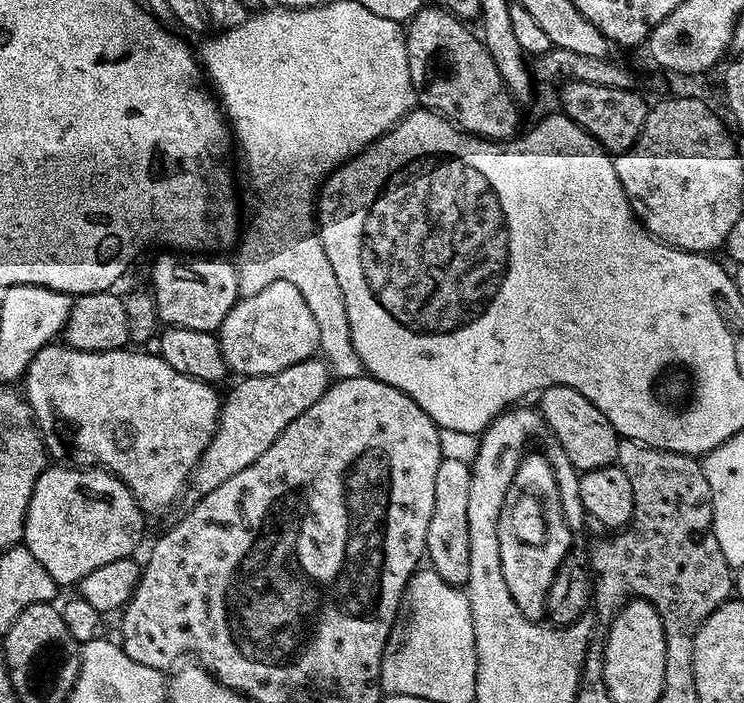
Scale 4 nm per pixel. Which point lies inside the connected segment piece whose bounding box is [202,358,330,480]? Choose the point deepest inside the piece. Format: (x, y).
(257, 407)

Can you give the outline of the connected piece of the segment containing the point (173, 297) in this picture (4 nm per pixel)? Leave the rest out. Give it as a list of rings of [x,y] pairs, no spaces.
[[[164,250],[164,253],[152,264],[152,284],[150,291],[156,299],[156,312],[160,315],[161,325],[186,330],[202,330],[215,333],[220,323],[230,314],[230,310],[241,299],[240,281],[236,265],[231,259],[223,260],[220,254],[181,254],[176,250]]]

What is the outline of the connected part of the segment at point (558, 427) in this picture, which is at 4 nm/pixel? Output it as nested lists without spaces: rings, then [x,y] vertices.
[[[550,386],[539,393],[538,411],[541,421],[552,431],[554,439],[560,443],[563,459],[569,460],[577,473],[583,474],[598,468],[607,468],[616,464],[616,455],[621,437],[616,435],[614,426],[606,422],[602,410],[590,402],[590,398],[582,398],[578,390],[570,386]]]

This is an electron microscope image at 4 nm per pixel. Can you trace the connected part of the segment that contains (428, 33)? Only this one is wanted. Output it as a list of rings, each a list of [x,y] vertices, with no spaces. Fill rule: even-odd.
[[[423,6],[417,11],[416,16],[407,21],[406,39],[412,88],[416,91],[419,107],[448,117],[457,128],[467,132],[469,136],[503,142],[517,135],[516,127],[520,124],[520,112],[516,109],[517,101],[502,82],[498,66],[494,66],[494,58],[490,58],[483,39],[468,28],[471,27],[465,21],[459,20],[443,6]]]

